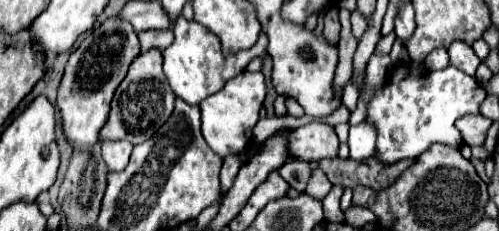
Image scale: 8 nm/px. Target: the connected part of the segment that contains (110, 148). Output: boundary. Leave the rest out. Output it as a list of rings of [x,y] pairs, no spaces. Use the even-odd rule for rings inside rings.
[[[108,140],[102,142],[102,158],[110,172],[124,170],[128,164],[130,152],[132,152],[130,142],[120,142],[120,140],[118,142],[108,142]]]

